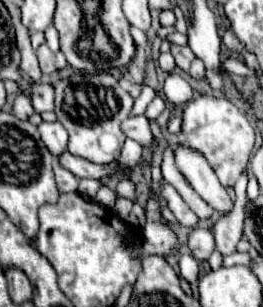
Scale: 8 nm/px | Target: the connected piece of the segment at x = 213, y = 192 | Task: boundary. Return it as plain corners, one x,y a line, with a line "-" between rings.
188,146
176,148
176,166
188,180
188,184
218,212
228,212
232,200
226,194
224,186
218,182
214,170
204,160
204,156

